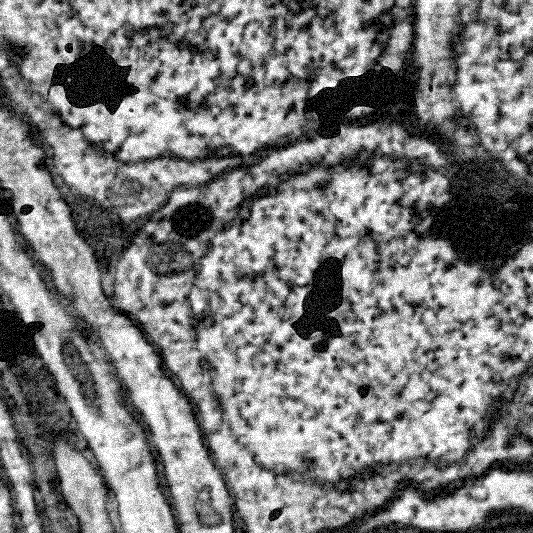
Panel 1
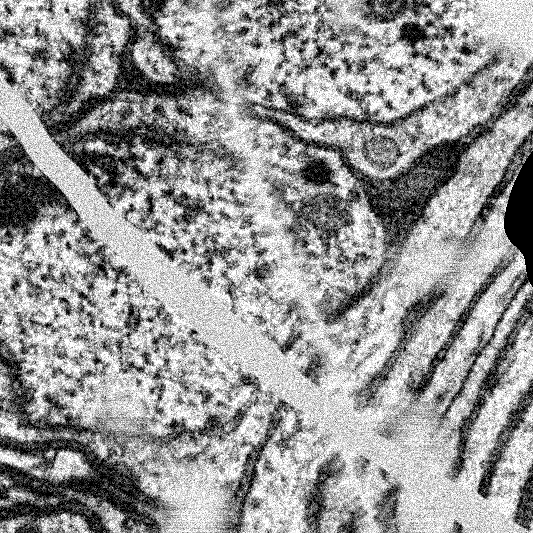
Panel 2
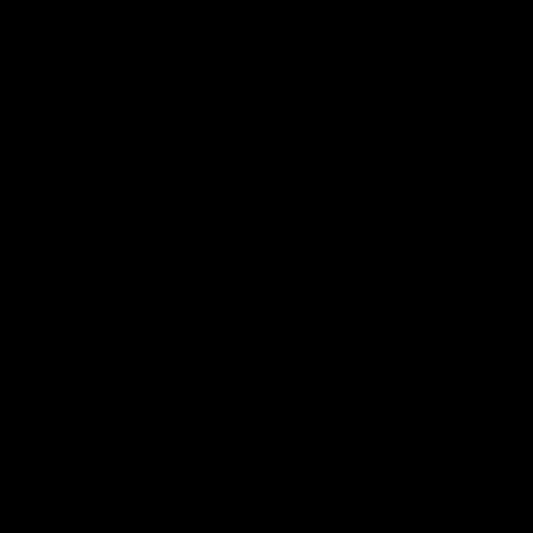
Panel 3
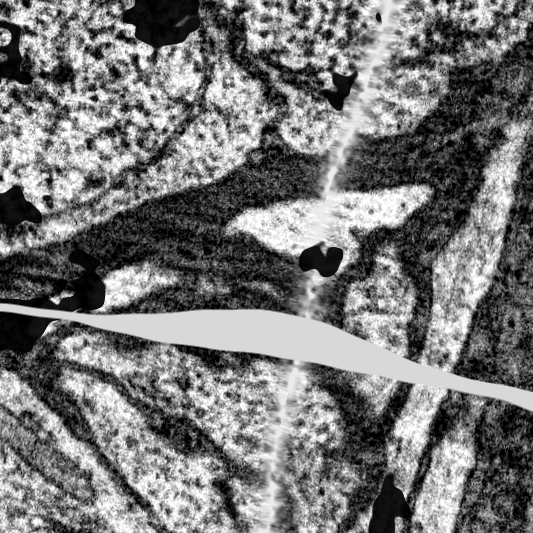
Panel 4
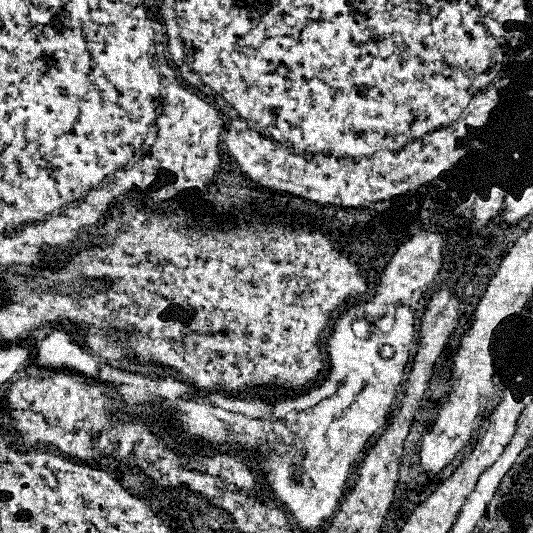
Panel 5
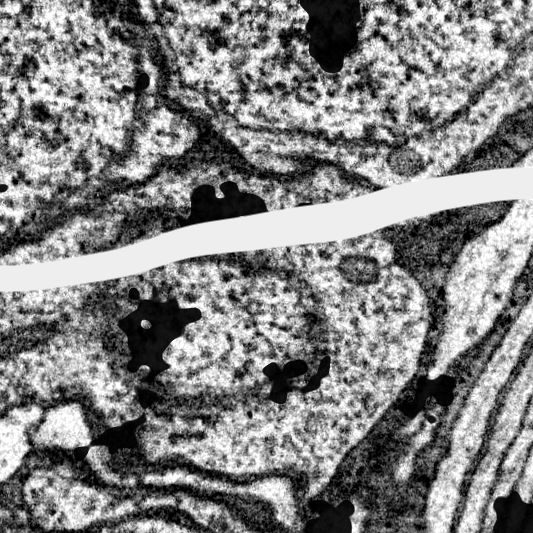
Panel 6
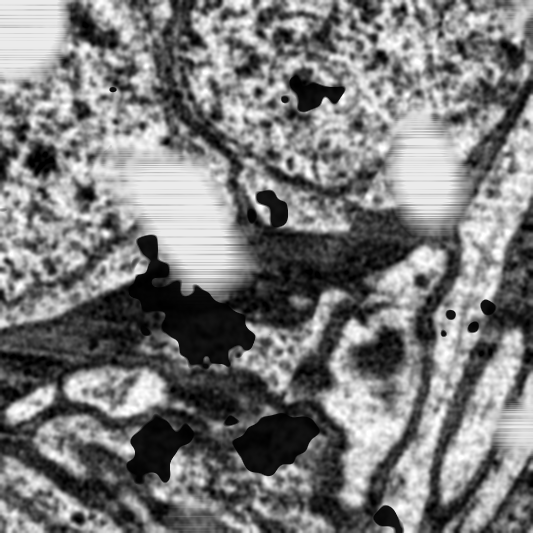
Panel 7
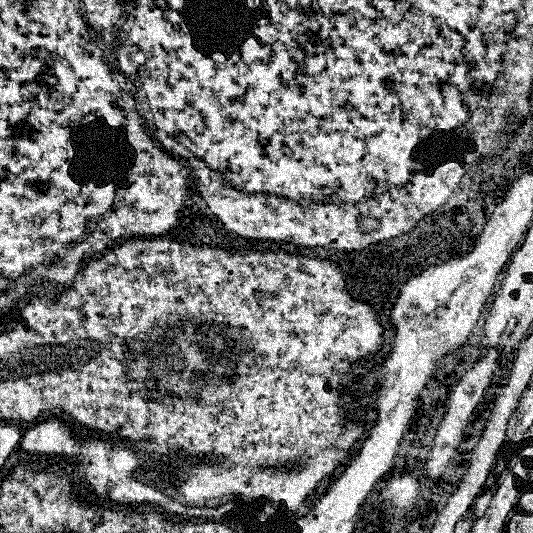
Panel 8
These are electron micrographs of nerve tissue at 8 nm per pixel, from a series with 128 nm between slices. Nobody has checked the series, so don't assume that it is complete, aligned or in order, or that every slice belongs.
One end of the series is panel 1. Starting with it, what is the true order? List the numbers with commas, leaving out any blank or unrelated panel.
1, 2, 6, 8, 5, 7, 4

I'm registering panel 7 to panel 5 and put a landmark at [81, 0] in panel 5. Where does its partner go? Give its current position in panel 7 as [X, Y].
[80, 50]

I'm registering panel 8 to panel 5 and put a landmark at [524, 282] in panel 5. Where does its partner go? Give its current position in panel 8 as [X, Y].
[518, 310]

